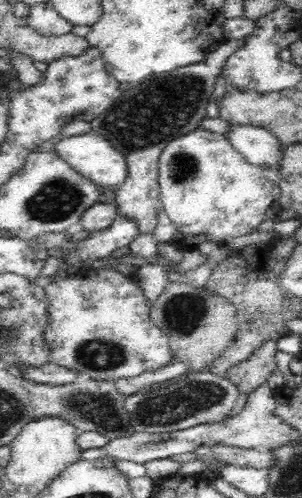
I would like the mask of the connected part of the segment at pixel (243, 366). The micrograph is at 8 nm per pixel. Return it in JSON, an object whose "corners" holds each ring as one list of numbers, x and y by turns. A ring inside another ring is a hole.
{"corners":[[268,340,252,353,247,360,230,368,228,379,234,382,242,394,250,394,256,388,267,383,268,378,277,370,276,342]]}

